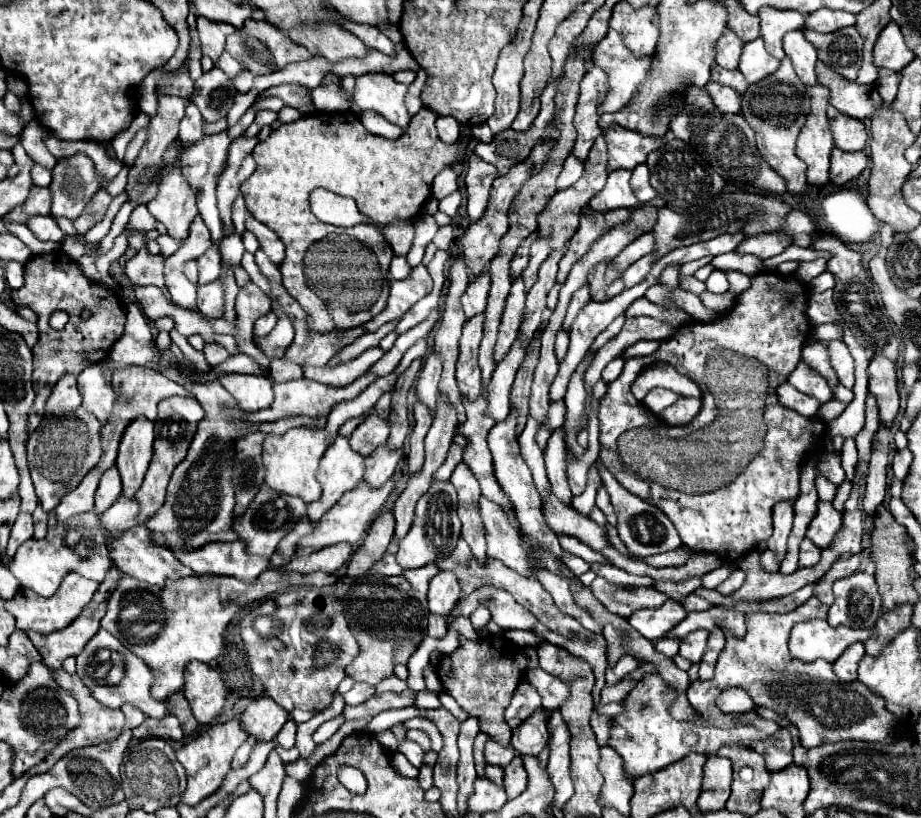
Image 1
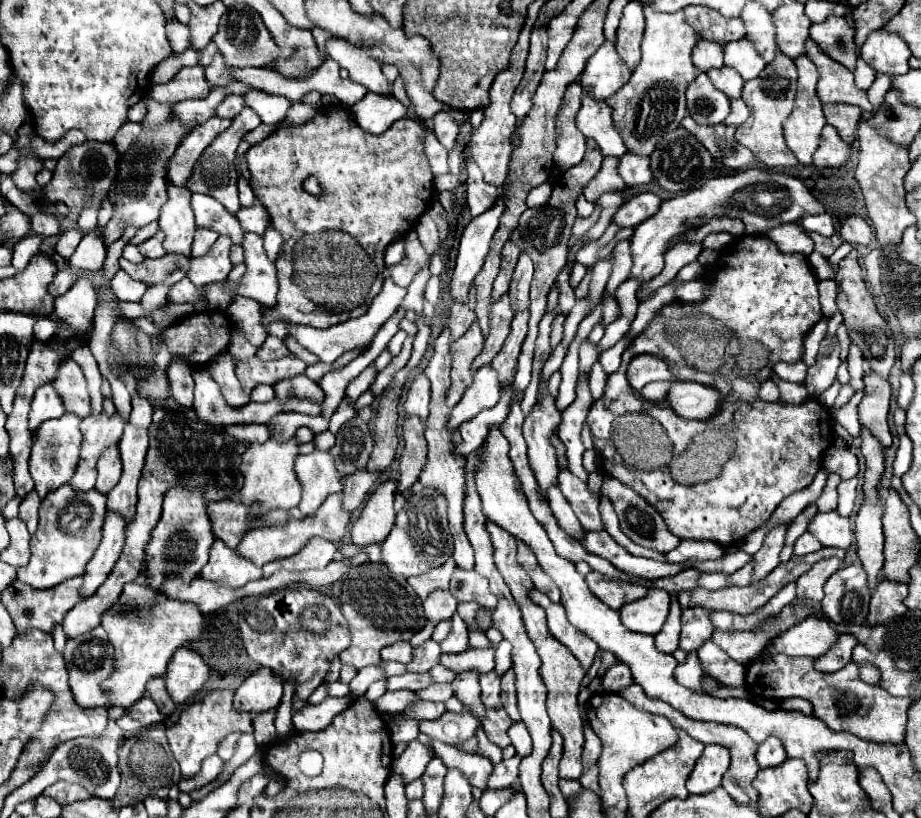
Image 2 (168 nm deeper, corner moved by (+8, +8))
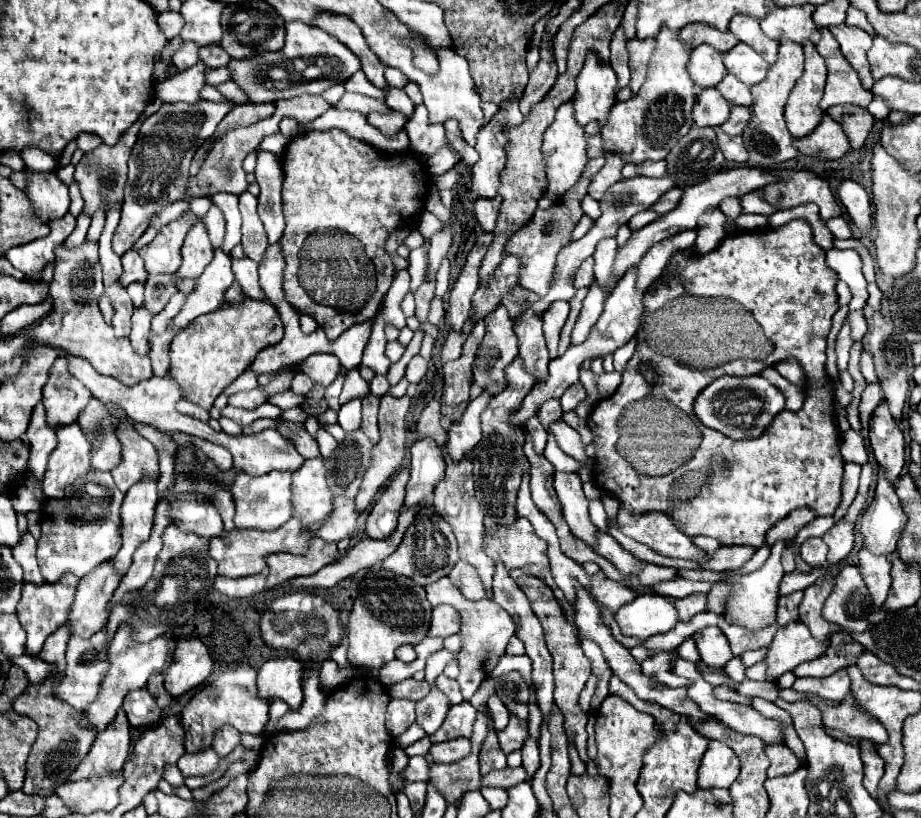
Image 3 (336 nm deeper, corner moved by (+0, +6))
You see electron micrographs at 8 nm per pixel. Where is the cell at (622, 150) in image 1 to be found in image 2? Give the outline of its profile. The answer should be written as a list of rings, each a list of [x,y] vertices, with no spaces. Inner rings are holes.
[[[583,92],[583,106],[577,112],[577,128],[597,142],[603,156],[621,158],[627,154],[627,146],[613,126],[613,110],[605,102],[593,102],[589,94]]]

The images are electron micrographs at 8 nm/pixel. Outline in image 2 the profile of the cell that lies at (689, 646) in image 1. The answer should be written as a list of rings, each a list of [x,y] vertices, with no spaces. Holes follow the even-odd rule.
[[[701,606],[683,610],[681,638],[679,638],[679,648],[683,652],[697,650],[707,638],[711,638],[711,634],[713,634],[713,624],[709,620],[709,610]]]

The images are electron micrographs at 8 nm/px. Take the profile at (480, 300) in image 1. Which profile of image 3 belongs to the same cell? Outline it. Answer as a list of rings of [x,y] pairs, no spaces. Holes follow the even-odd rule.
[[[463,328],[461,332],[451,332],[441,348],[441,362],[447,360],[457,360],[461,356],[461,346],[465,342],[465,338],[469,336],[469,328]]]

